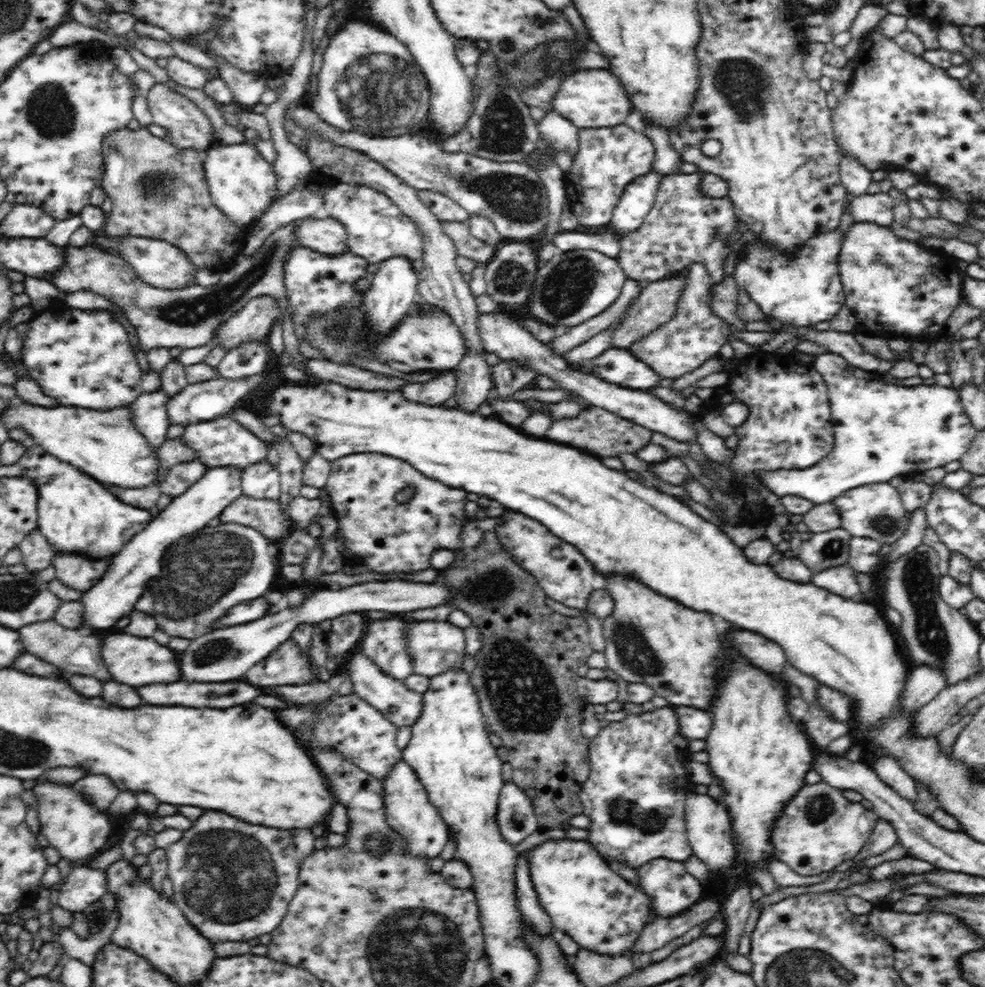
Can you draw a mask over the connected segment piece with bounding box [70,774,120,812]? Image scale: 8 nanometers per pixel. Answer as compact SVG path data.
M92 774L74 782L70 785L70 789L80 794L90 796L97 811L100 812L106 812L120 792L108 776Z

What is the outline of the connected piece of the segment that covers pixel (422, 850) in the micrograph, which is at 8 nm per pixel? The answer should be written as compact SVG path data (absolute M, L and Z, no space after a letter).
M404 760L394 765L388 777L381 781L385 794L383 804L387 824L401 836L409 854L432 859L444 850L451 832L430 802L423 784L410 765Z

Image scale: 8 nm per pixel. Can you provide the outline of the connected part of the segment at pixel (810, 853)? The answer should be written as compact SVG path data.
M804 784L800 794L796 794L796 798L784 806L784 810L778 814L774 822L774 828L770 832L770 841L774 845L773 856L802 876L816 876L821 872L832 871L835 866L853 859L862 850L878 818L873 809L866 809L860 802L850 802L842 794L841 789L832 788L828 784L812 784L812 786Z

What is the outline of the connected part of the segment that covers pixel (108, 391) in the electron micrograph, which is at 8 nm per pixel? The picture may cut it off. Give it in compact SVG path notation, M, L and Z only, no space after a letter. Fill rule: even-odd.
M70 308L43 314L38 312L30 319L28 334L21 348L19 361L24 364L31 378L46 396L56 398L59 405L112 410L118 406L129 406L145 392L142 386L142 371L136 361L135 351L130 345L126 328L108 311L102 309L80 310Z

